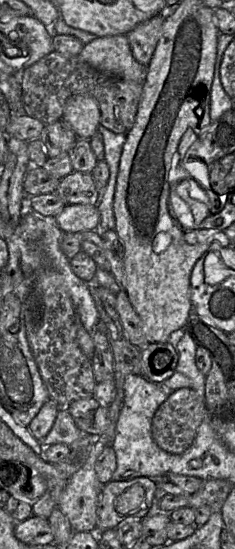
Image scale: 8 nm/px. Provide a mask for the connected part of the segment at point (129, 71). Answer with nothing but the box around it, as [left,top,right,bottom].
[77,35,148,84]

